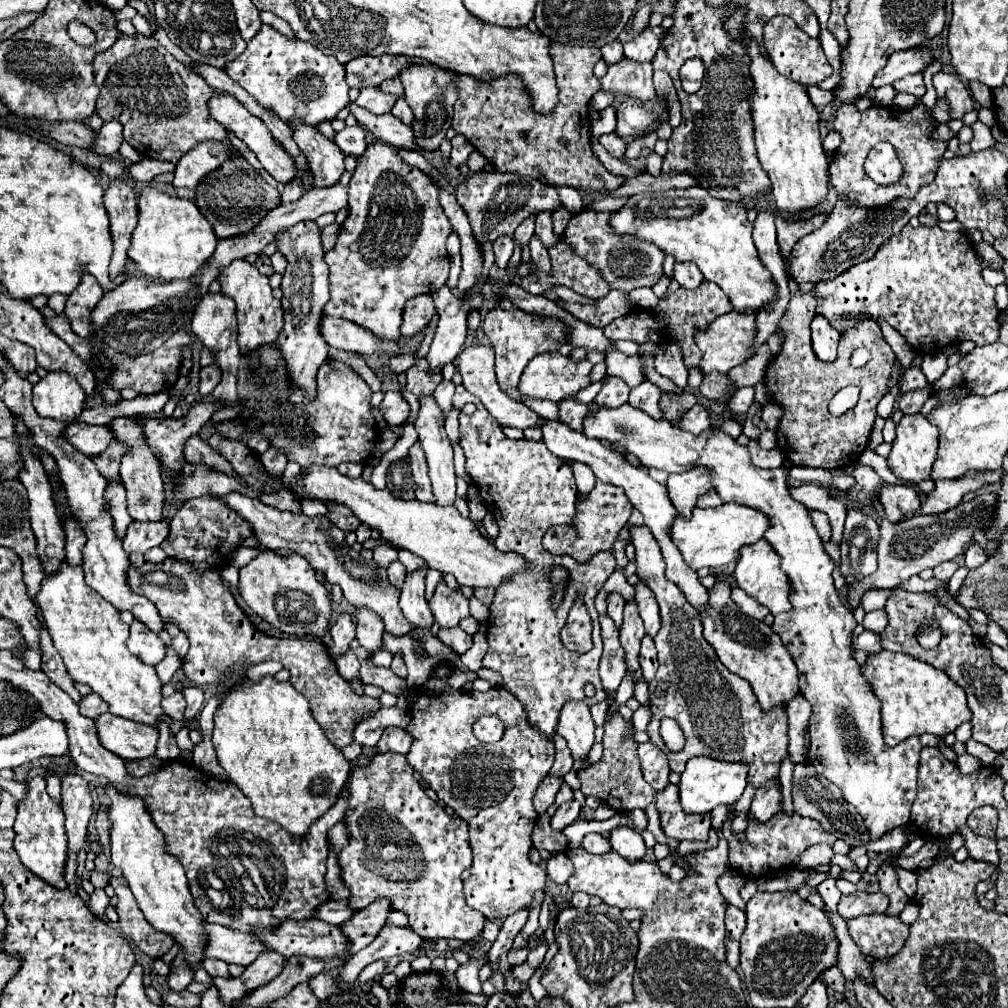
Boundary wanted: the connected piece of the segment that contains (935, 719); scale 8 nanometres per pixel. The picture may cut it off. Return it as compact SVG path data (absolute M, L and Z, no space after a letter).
M881 650L877 656L869 656L867 666L863 666L863 676L881 700L883 740L887 746L895 746L909 736L925 732L943 738L945 734L955 732L955 728L963 722L971 720L963 688L945 672L919 662L913 656Z

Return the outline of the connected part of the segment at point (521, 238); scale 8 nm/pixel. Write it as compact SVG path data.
M529 216L527 220L523 220L523 224L519 224L519 228L515 230L513 236L521 246L525 246L525 244L529 244L529 238L533 236L533 230L535 230L535 216Z

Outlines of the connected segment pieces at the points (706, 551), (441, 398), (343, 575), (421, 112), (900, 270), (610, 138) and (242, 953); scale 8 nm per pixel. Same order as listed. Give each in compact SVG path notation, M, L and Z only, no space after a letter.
M721 504L717 508L695 508L693 518L685 520L683 516L677 516L671 528L671 536L679 552L683 554L683 560L693 568L699 570L703 566L707 568L721 568L729 562L739 560L739 548L747 544L755 544L763 538L765 530L771 526L767 516L755 508L739 506L739 504Z
M443 380L443 382L435 388L435 392L433 392L433 396L435 396L439 408L443 410L443 414L447 414L447 412L451 410L451 406L453 406L453 402L451 402L453 392L455 392L455 384L453 384L451 380Z
M239 492L229 494L227 498L221 498L225 504L229 504L239 516L243 516L253 526L253 536L261 542L263 548L269 550L291 550L295 554L301 554L311 562L315 570L323 570L329 584L339 584L343 590L343 596L353 606L367 606L375 614L381 616L385 630L393 636L403 636L411 632L411 624L407 624L407 618L403 616L399 608L399 588L391 586L387 580L385 568L379 568L373 560L367 560L351 550L345 544L345 534L335 528L327 516L315 516L313 520L305 514L291 514L291 512L279 512L277 508L271 508L259 500L247 498Z
M411 64L403 68L399 78L405 88L405 100L415 112L413 120L415 142L423 150L437 150L441 140L445 138L447 128L451 126L451 112L457 100L457 86L453 82L453 72L447 72L445 68L435 68L433 64Z
M905 226L899 236L893 236L879 248L875 258L849 268L835 280L817 282L813 294L817 296L817 314L827 320L841 320L845 316L857 320L885 320L903 338L907 338L907 344L913 346L913 350L923 350L923 354L939 352L941 348L963 340L973 340L977 346L987 346L999 336L999 322L995 322L999 314L995 308L995 288L983 282L981 264L965 232L943 232L937 226Z
M603 134L603 136L599 136L599 142L613 158L623 158L625 156L625 148L627 146L625 146L623 138L619 138L615 134Z
M205 924L205 926L209 934L209 944L205 948L207 958L247 966L253 964L263 950L267 950L267 946L257 936L243 934L239 930L231 930L219 924Z

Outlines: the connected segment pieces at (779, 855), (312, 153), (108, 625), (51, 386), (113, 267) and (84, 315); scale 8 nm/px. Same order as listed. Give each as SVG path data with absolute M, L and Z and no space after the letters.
M731 808L729 818L723 822L723 838L729 842L729 864L733 868L733 872L741 874L741 876L751 876L751 878L767 878L769 874L777 874L783 872L787 868L793 866L795 858L805 852L809 846L817 844L817 842L827 842L833 844L837 838L829 832L825 832L821 828L821 824L817 820L811 818L803 818L797 812L787 814L787 812L779 812L775 814L771 820L759 824L759 820L755 820L751 814L747 814L747 830L745 830L745 840L737 840L735 834L731 832L731 820L735 818L735 808Z
M293 128L293 136L299 144L299 150L307 156L315 186L327 188L331 184L337 184L345 170L343 152L323 134L319 134L317 128Z
M63 562L55 576L43 578L37 600L43 610L47 630L65 662L69 676L75 682L91 686L91 690L105 700L111 714L153 728L157 728L163 720L169 724L173 736L183 728L183 722L171 720L161 708L163 684L155 668L143 664L127 650L125 642L129 636L129 626L121 622L119 610L111 608L107 600L85 584L81 566L69 566Z
M49 372L33 386L33 406L43 418L75 420L83 404L85 392L67 372Z
M115 180L105 190L105 208L111 220L113 254L109 262L109 276L115 278L121 266L127 264L127 250L131 246L131 234L137 226L137 196L123 180Z
M83 274L79 288L75 288L75 292L67 298L67 306L65 306L65 316L71 322L71 328L77 336L83 338L91 338L95 334L93 326L91 326L91 312L95 308L95 304L101 300L103 290L97 284L97 280L89 274Z

